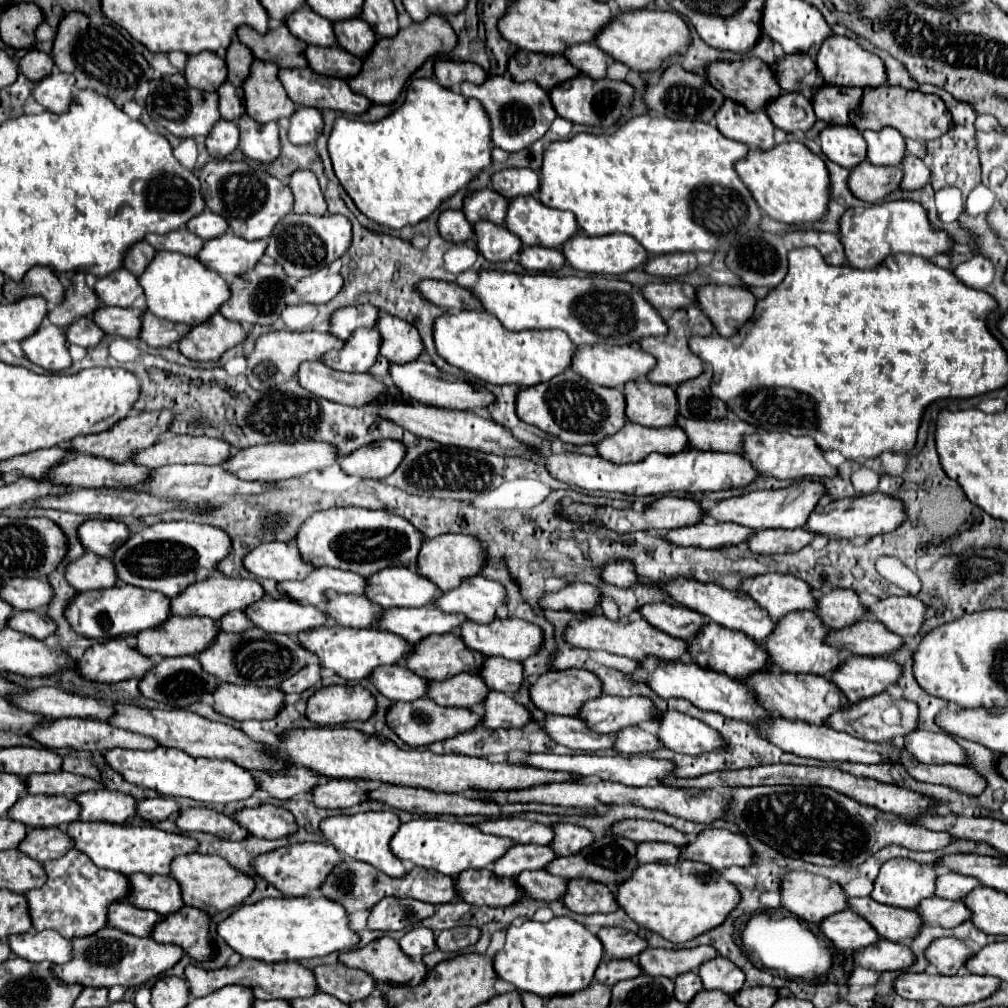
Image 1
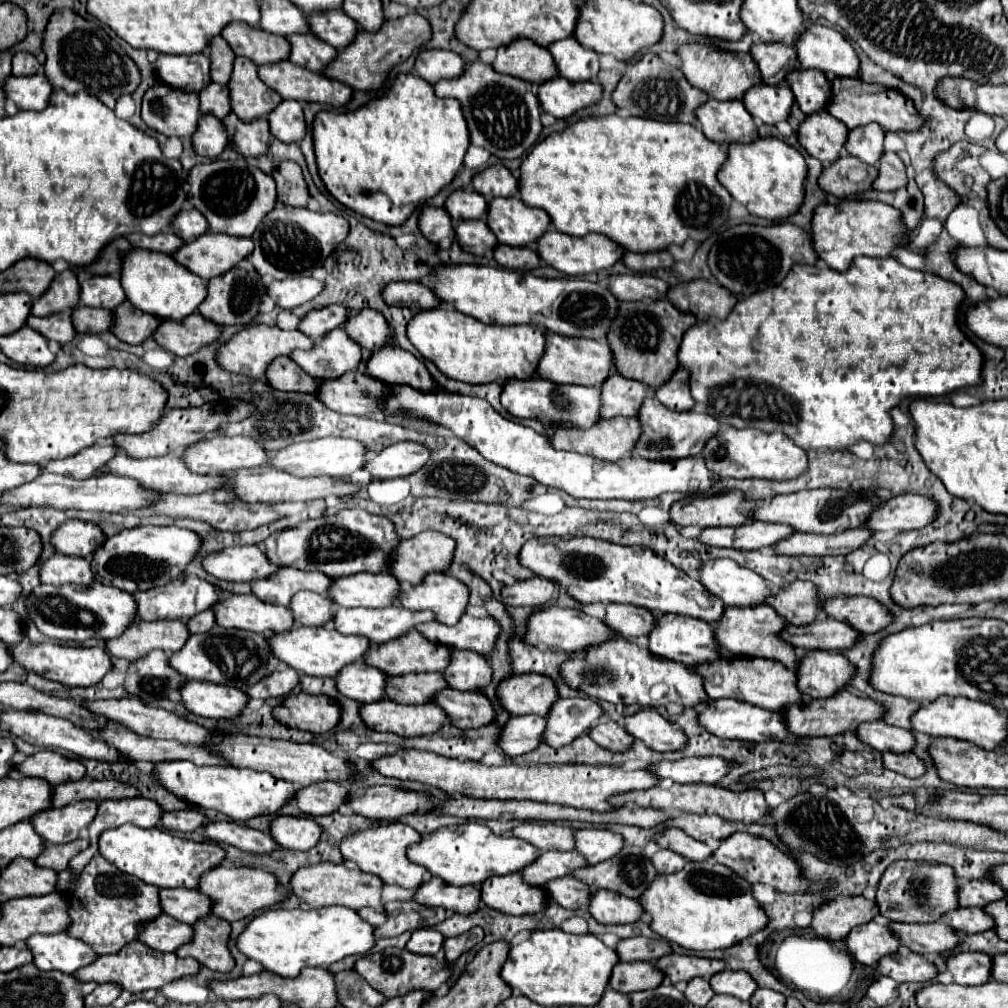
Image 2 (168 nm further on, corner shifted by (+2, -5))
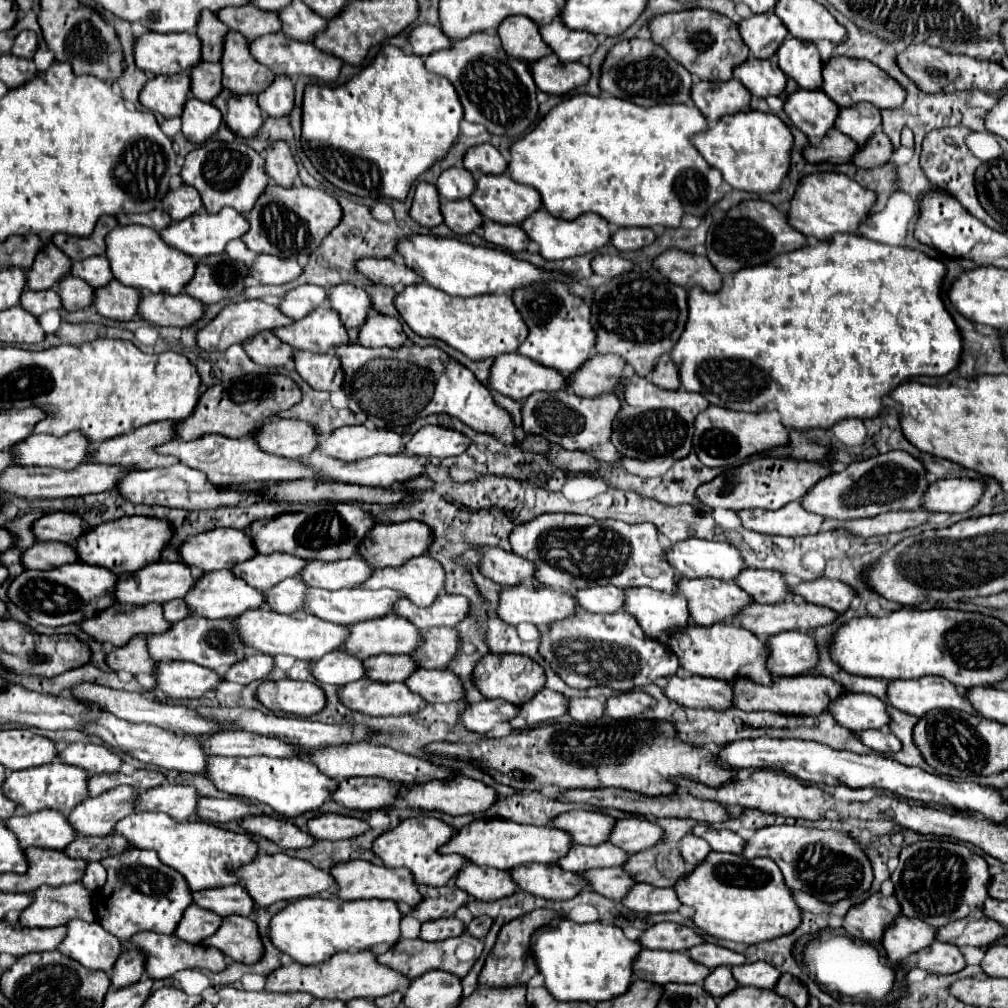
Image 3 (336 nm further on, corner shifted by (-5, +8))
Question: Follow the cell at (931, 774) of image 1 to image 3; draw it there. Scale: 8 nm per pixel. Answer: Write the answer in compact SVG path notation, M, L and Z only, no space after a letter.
M865 730L865 732L859 732L861 740L865 746L873 748L875 752L899 752L901 750L901 742L897 736L893 736L891 732L885 734L885 730Z

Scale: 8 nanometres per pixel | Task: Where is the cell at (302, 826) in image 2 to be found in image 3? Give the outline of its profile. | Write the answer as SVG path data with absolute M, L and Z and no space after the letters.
M317 814L315 818L307 820L307 832L315 840L343 840L363 834L369 828L365 820L355 816L341 816L341 814Z

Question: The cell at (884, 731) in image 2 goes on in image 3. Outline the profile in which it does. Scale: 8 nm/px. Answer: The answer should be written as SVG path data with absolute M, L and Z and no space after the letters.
M845 692L839 696L829 712L835 716L835 720L853 730L853 732L863 732L863 730L887 730L889 728L889 712L885 708L885 702L881 702L875 696L869 694L855 694L855 692Z

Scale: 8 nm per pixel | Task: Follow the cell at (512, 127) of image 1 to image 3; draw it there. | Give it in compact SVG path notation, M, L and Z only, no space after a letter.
M477 32L461 42L453 42L451 50L439 50L425 58L429 72L445 76L455 86L465 108L465 120L481 124L495 136L521 138L537 122L537 86L531 66L503 52L495 32Z

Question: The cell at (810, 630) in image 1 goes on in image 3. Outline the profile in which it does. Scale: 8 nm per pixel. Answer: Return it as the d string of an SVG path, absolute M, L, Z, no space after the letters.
M713 578L677 582L677 590L687 598L691 620L699 626L711 626L717 622L731 622L753 598L735 582L723 582Z

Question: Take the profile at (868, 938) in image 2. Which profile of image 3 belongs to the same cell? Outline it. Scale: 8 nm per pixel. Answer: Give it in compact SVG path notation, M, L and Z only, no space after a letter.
M899 914L883 932L881 946L893 962L899 962L935 940L935 928L929 928L923 920L913 920Z

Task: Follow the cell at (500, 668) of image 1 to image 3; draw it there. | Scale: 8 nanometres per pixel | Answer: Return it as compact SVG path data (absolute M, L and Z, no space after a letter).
M431 628L423 632L425 644L411 652L421 668L447 670L459 652L461 638L455 628Z

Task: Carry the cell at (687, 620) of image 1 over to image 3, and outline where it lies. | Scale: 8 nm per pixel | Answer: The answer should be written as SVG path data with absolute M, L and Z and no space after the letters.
M597 586L597 588L585 588L573 594L577 604L583 610L599 612L599 614L613 614L621 612L625 608L625 596L623 590L613 586Z

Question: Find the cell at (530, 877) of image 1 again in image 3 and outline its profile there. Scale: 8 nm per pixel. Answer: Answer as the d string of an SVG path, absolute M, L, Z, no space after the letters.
M597 868L581 876L589 882L593 892L615 902L619 902L627 894L627 890L635 884L623 868Z

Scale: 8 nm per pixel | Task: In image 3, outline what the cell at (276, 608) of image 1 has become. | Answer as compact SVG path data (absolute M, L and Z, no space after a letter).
M215 570L215 572L205 574L197 582L193 592L189 592L185 596L185 600L193 608L193 612L203 618L231 618L233 620L233 618L241 616L241 612L265 606L263 592L245 584L245 580L241 580L239 576L233 576L231 570Z

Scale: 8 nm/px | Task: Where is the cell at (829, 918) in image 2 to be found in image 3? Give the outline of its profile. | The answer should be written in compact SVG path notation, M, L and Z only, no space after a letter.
M881 892L871 894L867 900L853 904L845 918L843 930L865 942L879 942L885 926L901 912L895 896L883 896Z

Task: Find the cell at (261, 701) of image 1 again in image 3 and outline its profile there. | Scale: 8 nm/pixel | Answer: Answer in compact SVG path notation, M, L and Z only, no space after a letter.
M159 664L157 674L157 688L169 698L203 698L207 692L225 682L217 672L213 672L211 668L201 668L199 664Z

